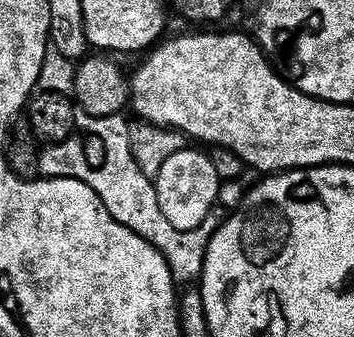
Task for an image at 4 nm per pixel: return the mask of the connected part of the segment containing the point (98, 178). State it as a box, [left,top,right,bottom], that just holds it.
[39,110,248,286]

